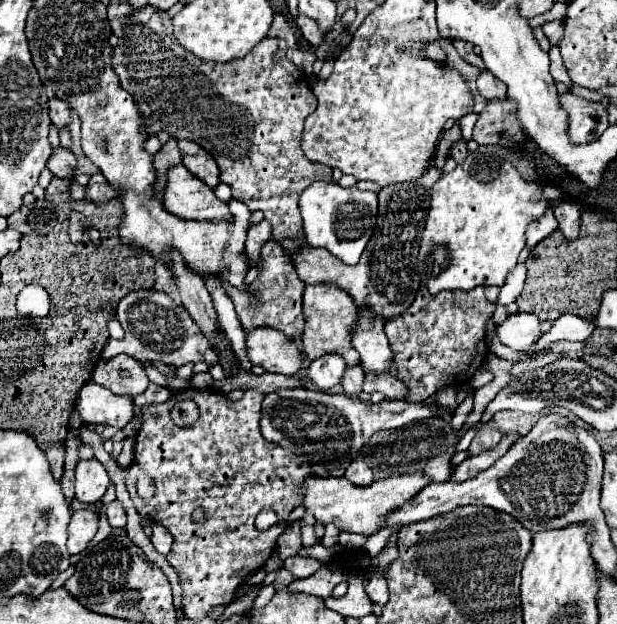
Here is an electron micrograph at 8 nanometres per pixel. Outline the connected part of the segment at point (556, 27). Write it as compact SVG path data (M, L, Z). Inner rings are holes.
M555 20L551 22L547 22L543 24L542 30L544 31L544 34L548 37L551 47L559 45L559 42L563 36L563 23L562 21Z

